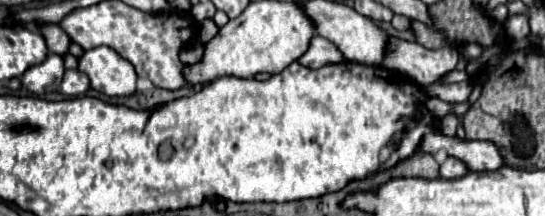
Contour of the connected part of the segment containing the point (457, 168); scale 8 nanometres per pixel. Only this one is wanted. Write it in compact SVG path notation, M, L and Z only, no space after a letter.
M448 157L442 165L440 165L440 177L444 179L456 179L456 177L462 177L468 173L466 165L460 161L460 159L454 159L454 157Z

